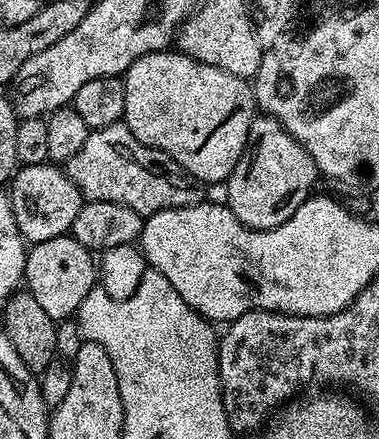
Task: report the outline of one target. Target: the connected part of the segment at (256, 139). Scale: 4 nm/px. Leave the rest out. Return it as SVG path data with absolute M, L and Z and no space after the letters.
M257 115L249 127L249 139L237 167L227 177L227 206L250 229L281 227L312 196L317 170L309 151L284 131L283 124L270 115Z

